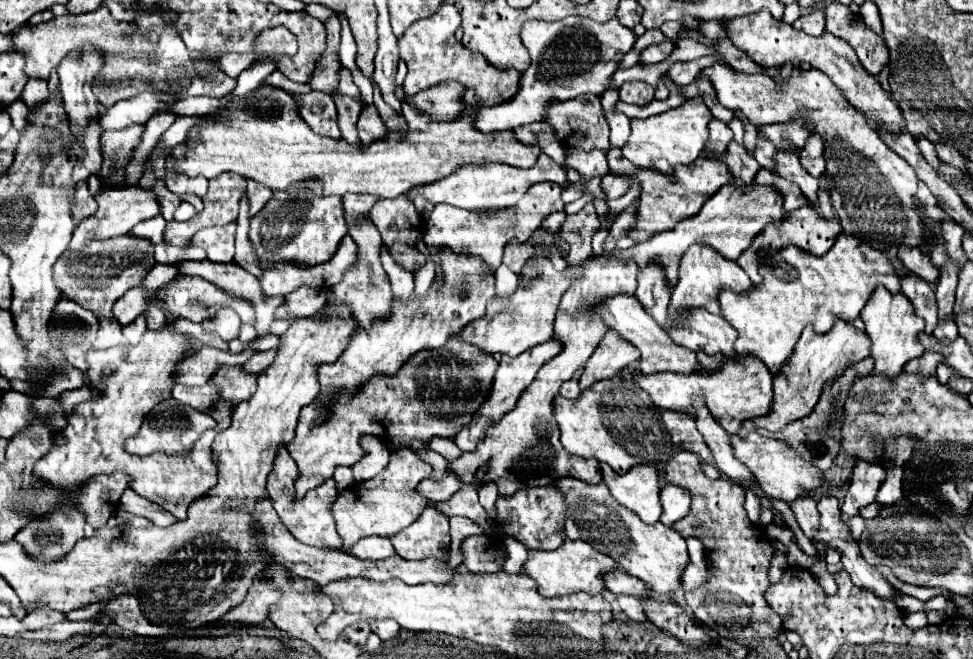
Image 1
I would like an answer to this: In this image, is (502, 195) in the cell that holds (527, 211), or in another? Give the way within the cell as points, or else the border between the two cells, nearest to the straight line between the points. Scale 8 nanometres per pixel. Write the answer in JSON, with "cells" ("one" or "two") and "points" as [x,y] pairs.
{"cells":"two","points":[[449,204],[474,212],[478,212],[478,210],[499,210],[516,206],[525,197],[525,193],[537,183],[553,182],[562,187]]}

